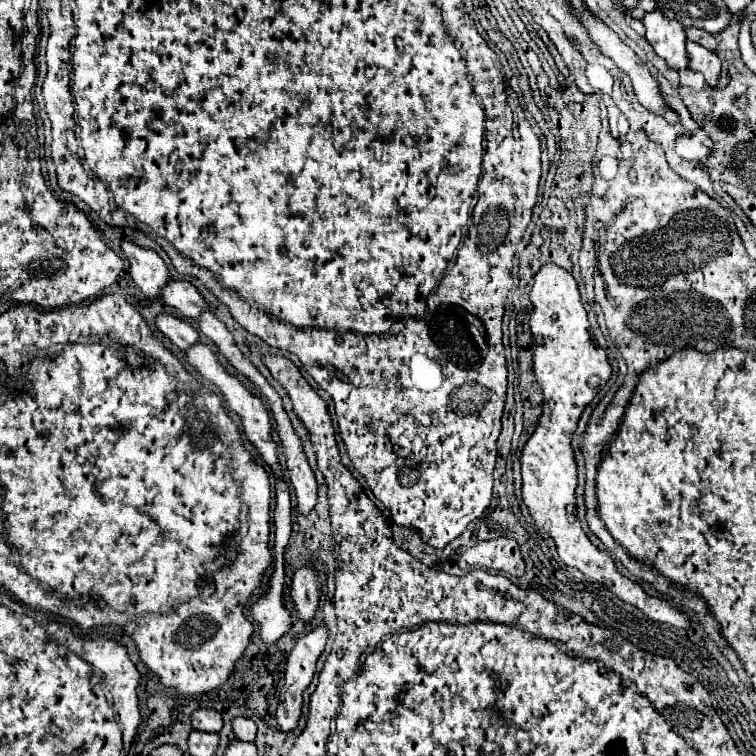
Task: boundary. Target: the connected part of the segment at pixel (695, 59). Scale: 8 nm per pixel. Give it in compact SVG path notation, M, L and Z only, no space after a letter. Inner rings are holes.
M687 41L687 53L689 53L689 69L703 73L709 87L713 87L721 73L719 55L715 51L701 47L699 43L693 43L693 41Z

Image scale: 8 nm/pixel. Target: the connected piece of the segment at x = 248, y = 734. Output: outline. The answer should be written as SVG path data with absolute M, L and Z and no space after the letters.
M235 717L233 719L233 733L239 741L255 741L257 725L247 717Z

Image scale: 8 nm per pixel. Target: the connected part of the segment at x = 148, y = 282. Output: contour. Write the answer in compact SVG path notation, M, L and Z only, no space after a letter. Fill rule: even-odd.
M127 239L121 243L121 249L129 261L129 273L135 285L147 297L161 297L161 285L165 285L165 279L169 279L169 271L163 259L155 251L141 249Z

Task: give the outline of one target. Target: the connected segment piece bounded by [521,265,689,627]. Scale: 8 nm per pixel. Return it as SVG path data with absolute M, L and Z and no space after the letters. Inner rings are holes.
M543 265L535 275L533 275L533 287L531 287L531 303L533 303L533 313L529 319L529 327L533 333L533 369L535 369L535 377L537 383L543 389L543 413L539 417L539 423L533 431L533 435L529 437L529 441L523 447L521 453L521 475L523 475L523 503L529 509L529 515L533 517L535 525L543 531L549 533L549 537L555 541L559 557L565 565L579 569L583 575L603 583L607 589L611 589L621 601L641 609L651 621L657 623L667 623L673 627L689 627L687 617L671 607L669 603L665 603L659 597L651 597L647 595L641 585L633 579L623 577L617 569L613 559L599 551L589 537L583 533L581 523L577 521L575 515L575 487L577 487L577 465L573 459L573 449L571 449L571 435L577 429L577 421L585 409L585 405L597 395L597 391L607 383L609 375L611 375L611 365L605 357L605 351L601 347L595 345L595 341L591 339L589 333L589 321L587 321L587 311L581 303L581 295L577 289L577 281L571 277L569 271L557 267L557 265Z

